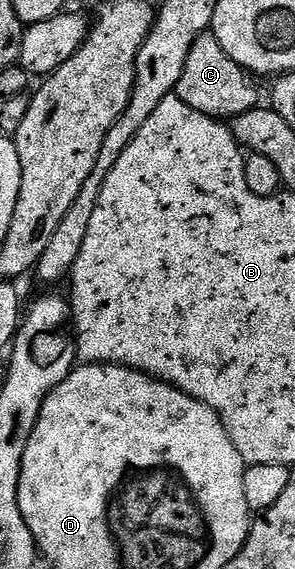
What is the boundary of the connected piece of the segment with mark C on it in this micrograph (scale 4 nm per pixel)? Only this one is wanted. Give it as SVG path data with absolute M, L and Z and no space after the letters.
M207 31L192 43L192 51L188 51L188 61L184 63L184 75L180 75L176 96L188 103L192 111L200 111L215 119L233 119L259 108L254 81L255 78L238 66L224 47L220 47L213 32Z

